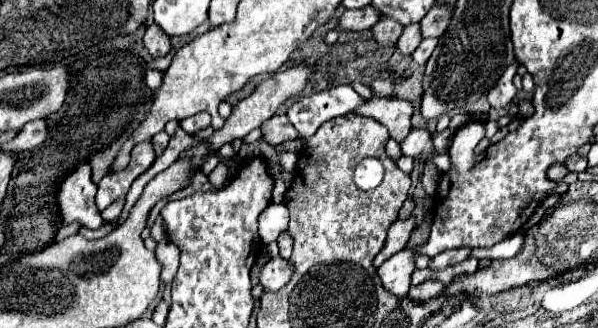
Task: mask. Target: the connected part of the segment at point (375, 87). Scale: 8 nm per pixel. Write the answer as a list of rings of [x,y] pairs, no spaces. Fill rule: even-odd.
[[[378,79],[378,83],[372,83],[370,89],[372,89],[374,95],[378,95],[378,97],[390,97],[392,83],[390,83],[390,79]]]

